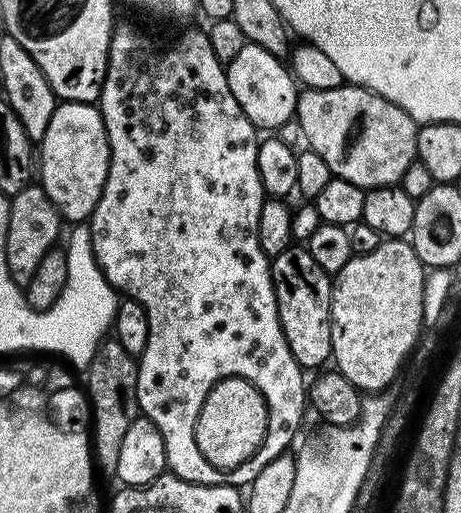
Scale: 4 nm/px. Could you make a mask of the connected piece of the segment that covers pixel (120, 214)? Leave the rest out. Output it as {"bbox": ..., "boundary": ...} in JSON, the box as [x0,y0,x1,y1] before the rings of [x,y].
{"bbox":[88,24,308,487],"boundary":[[[119,24],[115,28],[110,38],[110,58],[106,64],[106,78],[102,84],[102,94],[96,102],[102,111],[104,119],[104,127],[106,128],[106,138],[110,144],[110,166],[108,167],[108,175],[106,182],[102,188],[100,199],[94,208],[94,214],[89,217],[88,224],[90,227],[90,242],[94,248],[94,258],[97,259],[102,274],[105,275],[107,283],[111,285],[119,294],[125,295],[131,301],[139,301],[144,307],[146,318],[148,319],[148,343],[144,347],[144,351],[140,354],[138,361],[138,408],[141,416],[147,421],[153,422],[164,439],[164,447],[166,448],[166,463],[169,472],[175,477],[184,479],[185,481],[194,481],[197,485],[213,485],[221,482],[223,479],[225,484],[235,487],[245,486],[253,481],[254,476],[266,466],[269,461],[283,456],[287,452],[286,449],[290,445],[290,440],[294,437],[294,432],[298,429],[298,424],[302,421],[302,412],[308,409],[308,385],[302,376],[304,370],[298,364],[297,359],[292,355],[292,351],[286,342],[286,336],[282,330],[282,324],[278,318],[278,300],[274,294],[274,274],[272,272],[271,258],[266,256],[262,250],[262,244],[258,238],[258,224],[260,223],[260,211],[262,210],[262,202],[264,200],[264,190],[262,188],[262,180],[260,179],[260,171],[258,170],[258,143],[260,133],[256,126],[249,121],[244,115],[244,111],[240,111],[240,103],[236,103],[236,99],[232,95],[232,91],[228,87],[228,79],[226,78],[226,70],[223,62],[216,59],[216,51],[212,51],[212,43],[210,42],[209,32],[198,29],[190,29],[187,33],[182,33],[167,49],[161,49],[160,46],[154,45],[154,41],[150,37],[145,37],[142,33],[137,33],[130,25]]]}

